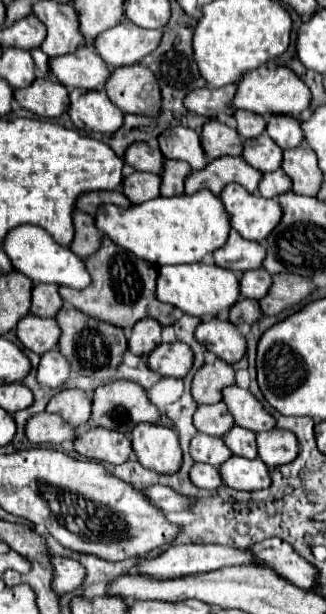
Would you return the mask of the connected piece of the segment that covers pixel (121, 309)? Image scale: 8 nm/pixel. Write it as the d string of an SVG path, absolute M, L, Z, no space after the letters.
M103 236L99 250L95 254L91 254L89 258L85 258L83 262L91 274L91 284L85 290L59 286L59 294L65 304L71 304L77 310L81 310L93 318L111 322L125 330L133 328L135 322L139 322L141 318L155 318L161 322L161 326L173 324L173 320L169 316L173 306L163 304L155 298L157 268L151 262L145 262L145 260L137 258L133 252L117 246L115 242L111 242L109 236Z

